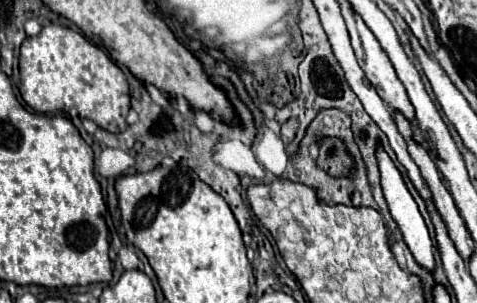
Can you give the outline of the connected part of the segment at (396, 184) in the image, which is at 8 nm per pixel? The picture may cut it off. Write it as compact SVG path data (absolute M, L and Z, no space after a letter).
M381 147L377 149L377 161L379 161L379 169L381 169L383 195L385 195L385 199L387 199L387 205L389 205L389 211L391 211L395 223L399 225L399 229L401 229L401 233L403 233L403 239L405 239L409 251L413 253L413 257L417 259L419 265L423 265L425 269L433 269L433 267L435 267L435 259L433 259L435 247L433 247L433 241L431 241L431 237L429 237L427 225L425 225L425 221L423 221L423 217L421 217L421 213L419 213L419 209L417 209L415 199L411 197L411 193L409 193L409 189L407 189L407 185L405 185L401 173L399 173L399 169L395 167L395 163L389 159L389 155L387 155Z

